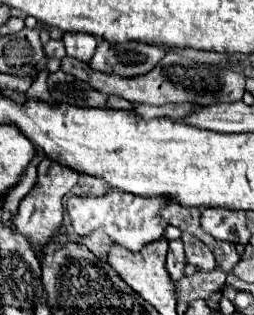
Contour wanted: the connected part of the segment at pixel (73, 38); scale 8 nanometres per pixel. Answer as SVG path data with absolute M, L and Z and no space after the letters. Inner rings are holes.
M66 32L62 36L64 46L66 46L66 54L72 58L78 58L82 62L88 62L96 50L98 40L92 34L80 34L80 32Z

